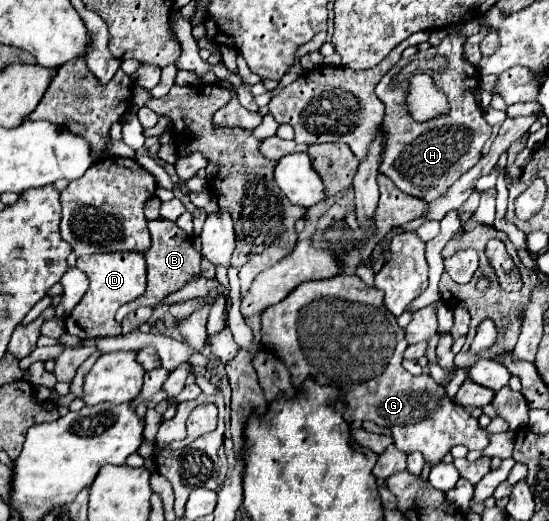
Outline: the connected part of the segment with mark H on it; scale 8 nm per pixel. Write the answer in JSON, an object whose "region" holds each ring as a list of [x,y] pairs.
{"region":[[[449,34],[443,40],[443,56],[449,58],[447,68],[441,72],[430,69],[421,71],[432,76],[435,86],[449,98],[449,112],[447,114],[437,116],[435,120],[429,120],[429,122],[411,120],[411,116],[407,114],[407,108],[405,108],[405,90],[409,79],[403,81],[400,92],[389,90],[391,76],[395,76],[403,68],[403,64],[407,64],[405,60],[397,62],[379,80],[379,84],[375,88],[377,96],[381,100],[385,100],[385,108],[391,110],[391,116],[385,116],[385,122],[383,122],[383,132],[385,132],[383,136],[385,138],[381,140],[383,150],[381,150],[379,170],[385,176],[389,176],[405,194],[421,196],[423,200],[429,200],[429,202],[443,196],[447,192],[447,188],[461,174],[465,174],[469,168],[473,168],[479,162],[483,144],[491,136],[491,126],[483,118],[483,110],[475,100],[475,88],[479,86],[481,76],[473,64],[463,60],[463,56],[461,56],[463,42],[465,42],[463,36]]]}

